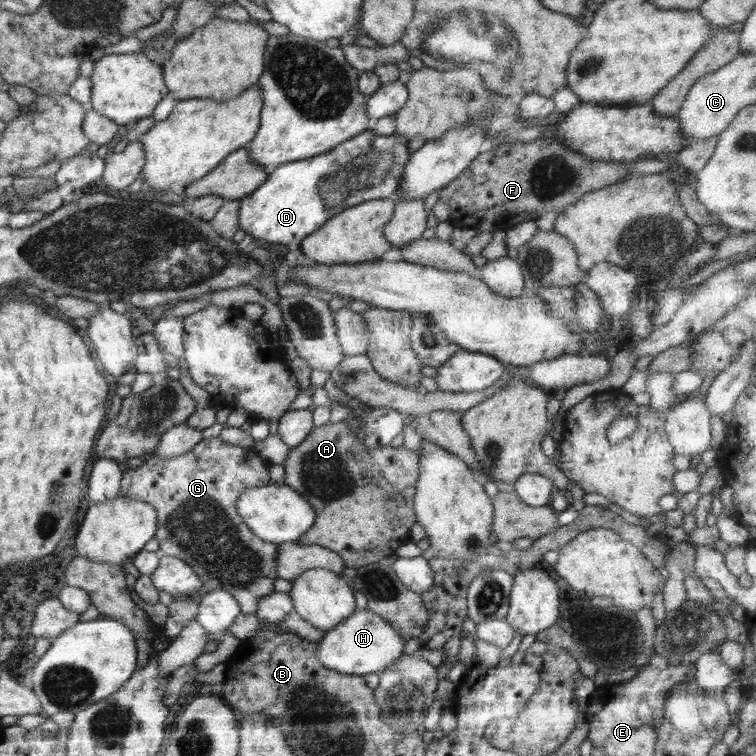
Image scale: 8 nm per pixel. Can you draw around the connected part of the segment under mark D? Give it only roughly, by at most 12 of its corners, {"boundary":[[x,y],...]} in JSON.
{"boundary":[[370,129],[278,166],[239,229],[293,247],[345,208],[393,198],[408,139]]}

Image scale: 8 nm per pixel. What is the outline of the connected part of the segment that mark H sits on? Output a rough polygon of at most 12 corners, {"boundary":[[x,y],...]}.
{"boundary":[[356,609],[325,631],[318,659],[342,674],[380,674],[404,656],[400,633]]}

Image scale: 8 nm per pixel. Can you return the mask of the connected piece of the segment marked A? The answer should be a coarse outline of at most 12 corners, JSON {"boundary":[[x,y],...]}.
{"boundary":[[344,421],[314,428],[285,484],[316,524],[297,542],[358,568],[417,522],[406,445],[368,448]]}

